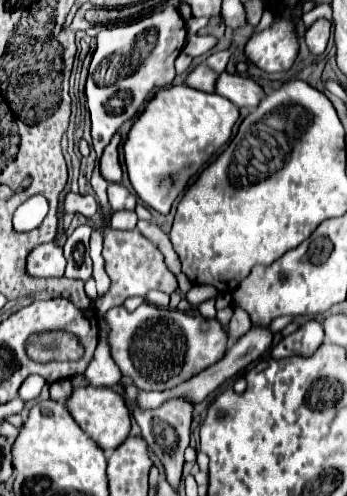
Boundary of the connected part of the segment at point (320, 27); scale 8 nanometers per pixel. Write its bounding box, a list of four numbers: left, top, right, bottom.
[305,19,331,53]

